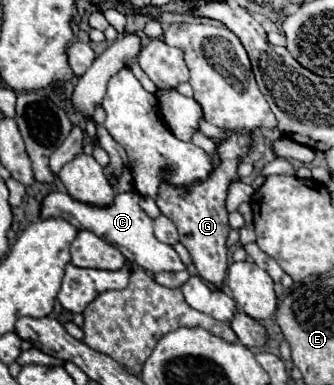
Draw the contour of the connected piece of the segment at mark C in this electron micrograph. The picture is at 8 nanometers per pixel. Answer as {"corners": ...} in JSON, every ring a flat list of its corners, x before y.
{"corners":[[52,191,42,201,40,217,44,217,44,219,46,217,64,217,76,229,88,229,88,231,96,233,100,239,104,239,110,245,118,247,126,259,134,261,136,265,140,265,148,273,184,271,186,265,180,261,178,253,170,245,160,243,156,239,156,235,154,235,154,221,140,209,138,199,140,199,140,195,136,191,126,191,126,193,116,193,116,197,114,197,114,201,110,205,96,207,96,205,88,205,88,203,76,201,68,193]]}

